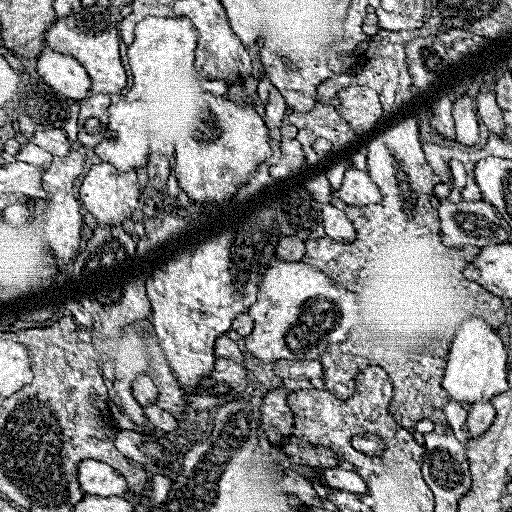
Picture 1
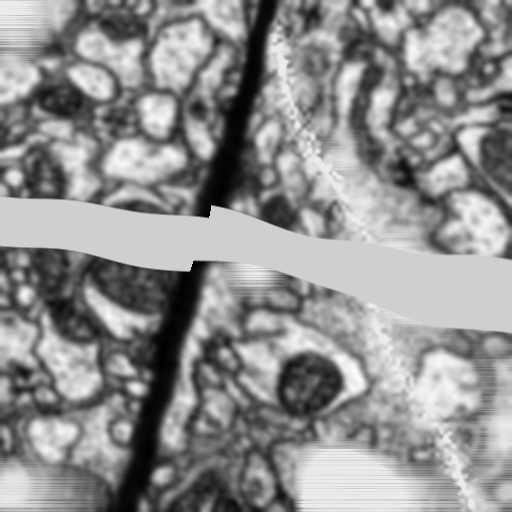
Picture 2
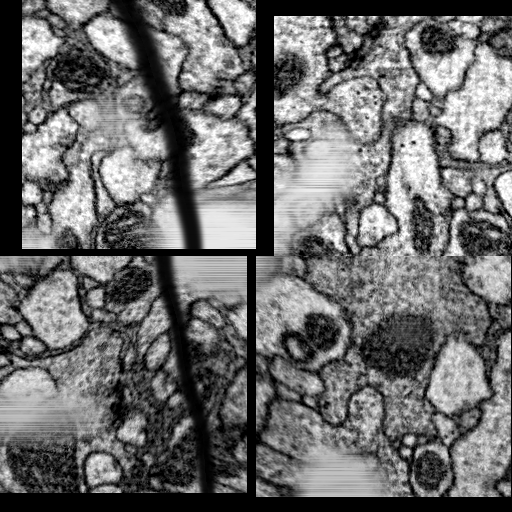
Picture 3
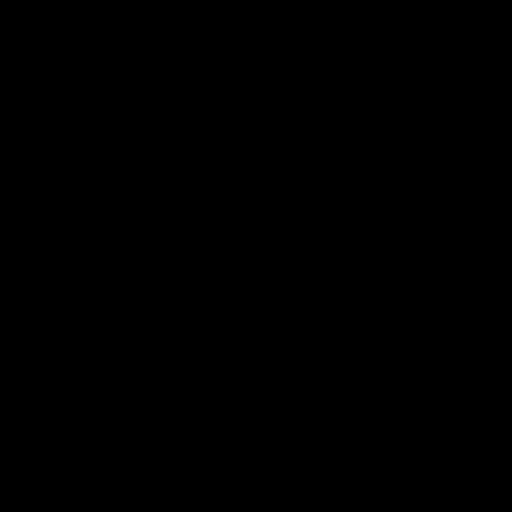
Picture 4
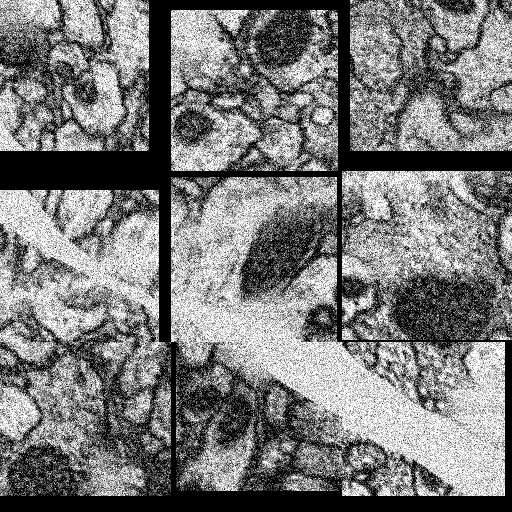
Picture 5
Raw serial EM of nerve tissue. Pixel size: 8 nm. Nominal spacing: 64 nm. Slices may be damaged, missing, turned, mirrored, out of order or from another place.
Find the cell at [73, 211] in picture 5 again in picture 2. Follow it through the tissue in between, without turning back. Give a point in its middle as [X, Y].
[140, 159]

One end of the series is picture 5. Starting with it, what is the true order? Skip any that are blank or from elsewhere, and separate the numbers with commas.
5, 3, 1, 2

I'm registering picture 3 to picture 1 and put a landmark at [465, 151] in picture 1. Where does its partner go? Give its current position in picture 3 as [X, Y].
[487, 166]

